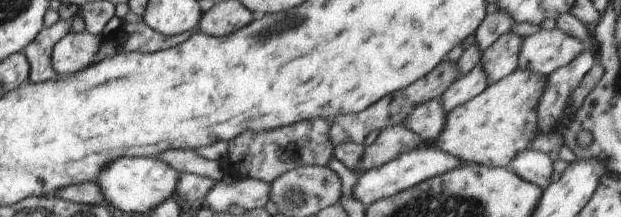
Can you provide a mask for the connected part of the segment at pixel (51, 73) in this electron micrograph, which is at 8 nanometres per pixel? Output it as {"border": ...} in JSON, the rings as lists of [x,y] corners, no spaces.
{"border":[[[59,19],[48,28],[43,28],[35,40],[25,48],[24,53],[30,64],[29,81],[33,83],[53,80],[58,74],[52,67],[53,47],[61,38],[67,36],[71,29],[71,21]]]}

